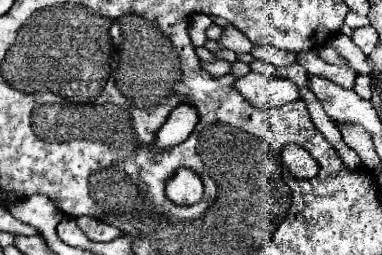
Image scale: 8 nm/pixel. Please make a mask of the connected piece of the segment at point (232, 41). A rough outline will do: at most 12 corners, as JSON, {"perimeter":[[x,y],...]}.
{"perimeter":[[224,28],[218,44],[238,52],[252,52],[252,44],[238,28]]}

